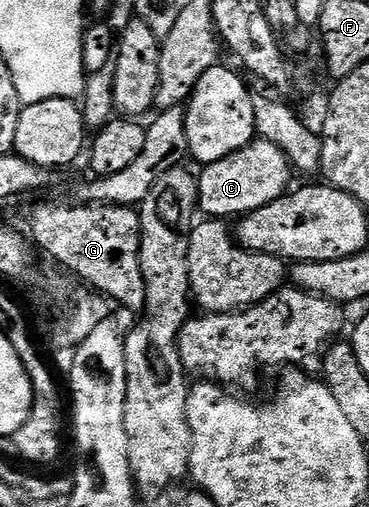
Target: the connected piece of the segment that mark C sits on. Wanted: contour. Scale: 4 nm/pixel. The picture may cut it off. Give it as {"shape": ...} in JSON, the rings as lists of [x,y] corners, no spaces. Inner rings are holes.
{"shape":[[[257,138],[255,141],[247,143],[241,151],[230,153],[230,157],[222,157],[222,161],[207,164],[201,171],[204,172],[199,172],[198,175],[199,210],[203,214],[205,211],[205,216],[225,221],[231,220],[231,215],[243,217],[252,211],[270,205],[275,199],[281,199],[289,190],[288,182],[294,177],[292,164],[288,162],[282,149],[263,138]]]}

